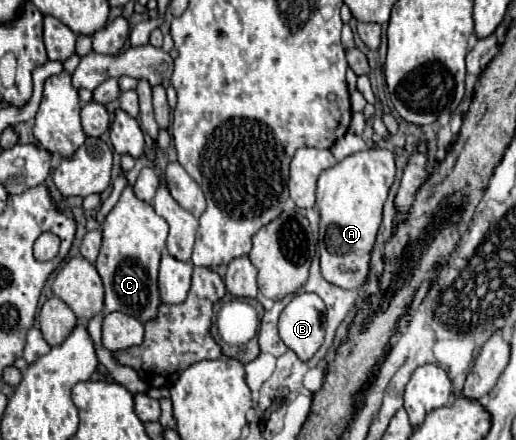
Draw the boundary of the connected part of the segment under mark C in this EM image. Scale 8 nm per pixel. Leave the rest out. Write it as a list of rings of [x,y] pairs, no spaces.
[[[127,186],[103,222],[103,246],[95,262],[105,286],[105,310],[87,322],[87,332],[95,344],[95,350],[99,350],[99,330],[105,314],[121,310],[141,322],[153,320],[157,316],[157,308],[161,304],[157,290],[157,268],[165,240],[165,220],[155,214],[151,204],[133,196],[133,188]]]

